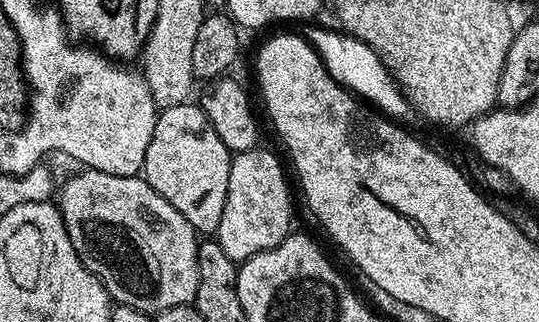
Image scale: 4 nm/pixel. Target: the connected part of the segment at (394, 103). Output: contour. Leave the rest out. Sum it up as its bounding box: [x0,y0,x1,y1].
[303,28,411,120]

